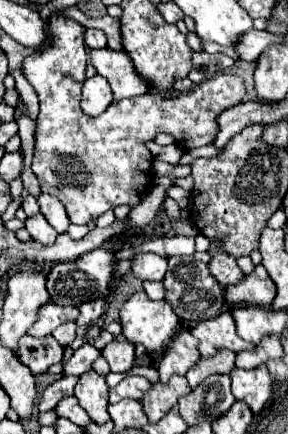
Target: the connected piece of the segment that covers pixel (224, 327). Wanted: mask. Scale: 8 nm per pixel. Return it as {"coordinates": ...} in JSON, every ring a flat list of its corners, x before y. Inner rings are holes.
{"coordinates":[[220,313,218,317,200,323,198,327,192,329,192,335,198,337,198,341,200,341,198,349,204,359,214,357,220,349,230,349,234,353,256,349,254,343,242,341,236,335,236,325,234,325,234,319,230,313]]}

